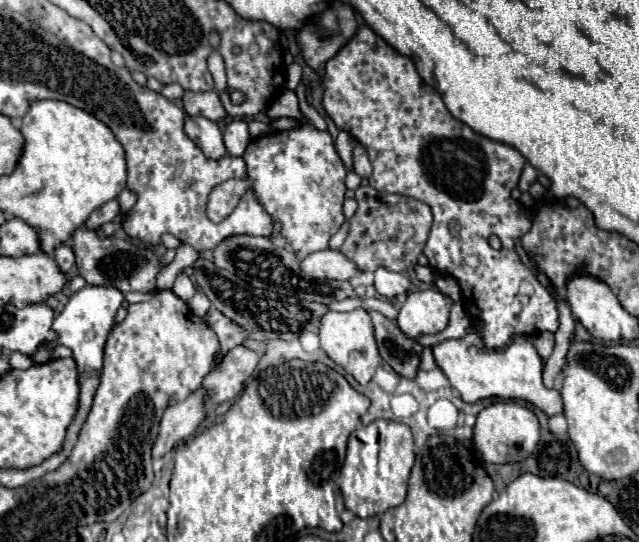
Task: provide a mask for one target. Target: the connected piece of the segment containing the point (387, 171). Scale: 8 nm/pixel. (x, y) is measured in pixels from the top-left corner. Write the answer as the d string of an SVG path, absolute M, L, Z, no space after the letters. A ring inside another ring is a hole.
M360 26L360 30L356 32L356 36L354 36L354 38L352 38L352 40L350 40L350 42L348 42L348 44L346 44L346 46L334 56L334 58L330 58L330 60L326 62L326 72L324 72L324 78L322 78L322 88L324 88L322 106L324 106L326 114L334 120L334 124L338 126L338 130L348 132L350 136L356 138L358 144L364 146L366 154L368 154L368 158L370 158L370 162L372 162L374 172L372 172L372 176L370 176L370 186L376 188L378 192L404 194L404 196L418 198L418 200L426 202L426 204L432 208L434 224L432 224L432 230L430 230L428 242L426 242L426 246L424 246L424 256L428 258L428 266L430 266L436 274L442 274L442 276L446 274L446 276L452 276L452 278L458 280L458 284L460 284L460 288L462 288L462 294L464 294L466 308L468 308L468 312L470 312L474 324L480 328L480 332L482 332L482 336L484 336L484 344L486 344L486 348L490 348L490 350L502 350L502 348L508 346L508 342L510 342L510 338L512 338L514 334L528 334L528 336L534 336L534 334L544 332L544 330L548 330L548 332L556 332L556 330L558 330L558 310L556 310L556 302L554 302L554 298L550 296L548 288L542 286L542 284L536 280L536 276L532 274L532 270L526 268L526 266L522 264L520 256L518 256L516 250L514 250L516 240L522 238L522 236L530 230L530 224L532 224L530 218L524 216L522 206L510 196L510 192L518 186L520 172L522 172L522 168L524 168L524 164L526 164L524 156L522 156L516 148L510 148L508 144L502 144L502 142L496 142L496 140L484 138L484 136L476 134L470 126L466 126L464 122L456 120L456 118L448 112L448 108L444 106L440 94L438 94L432 86L428 86L428 84L418 76L414 62L412 62L408 56L398 54L398 52L396 52L386 40L382 40L380 36L376 36L368 26ZM492 234L496 234L496 236L500 238L500 242L502 242L502 250L494 250L494 248L490 246L488 240L490 240Z

